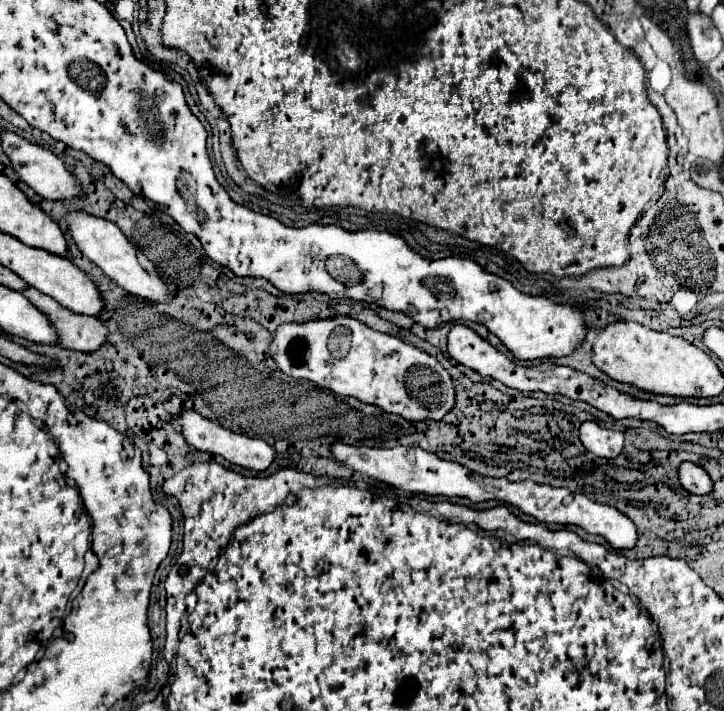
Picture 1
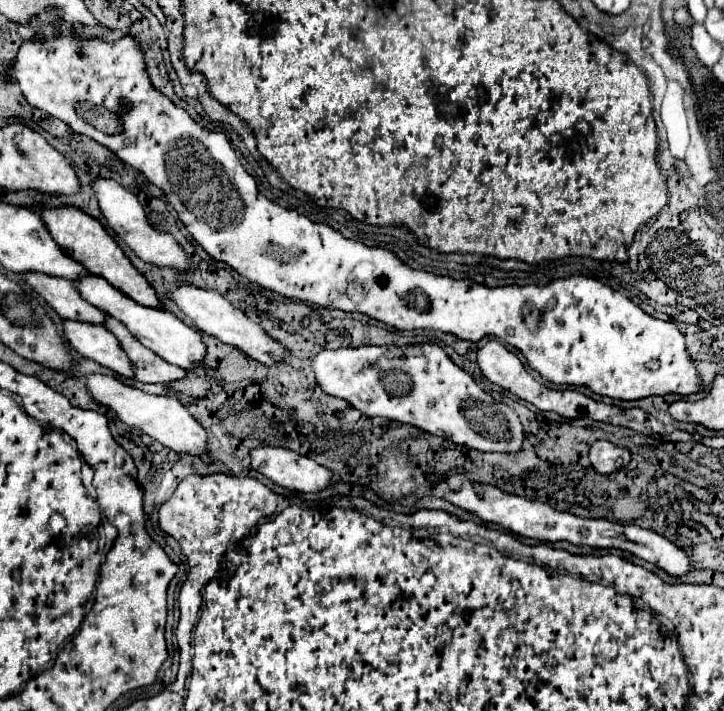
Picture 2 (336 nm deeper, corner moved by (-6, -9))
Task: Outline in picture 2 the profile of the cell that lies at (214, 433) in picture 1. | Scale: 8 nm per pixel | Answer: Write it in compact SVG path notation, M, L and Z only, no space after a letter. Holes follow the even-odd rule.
M257 447L249 451L251 469L265 475L273 483L313 493L331 485L331 471L315 463L313 459L295 453L285 447Z

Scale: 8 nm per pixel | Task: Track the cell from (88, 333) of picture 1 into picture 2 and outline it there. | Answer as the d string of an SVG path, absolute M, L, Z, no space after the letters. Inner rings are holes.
M107 315L107 321L103 325L107 327L107 331L115 333L119 345L123 345L123 351L127 353L127 357L131 357L131 365L135 365L135 381L143 381L143 383L169 383L169 381L181 379L185 375L185 369L163 361L153 351L143 347L127 331L127 327L123 323L119 323L117 319Z

